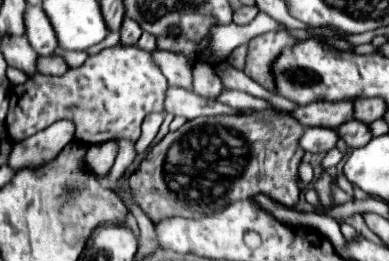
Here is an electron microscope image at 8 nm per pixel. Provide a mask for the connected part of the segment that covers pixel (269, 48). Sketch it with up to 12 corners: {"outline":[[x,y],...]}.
{"outline":[[286,30],[248,42],[244,72],[276,92],[272,64],[296,38]]}

